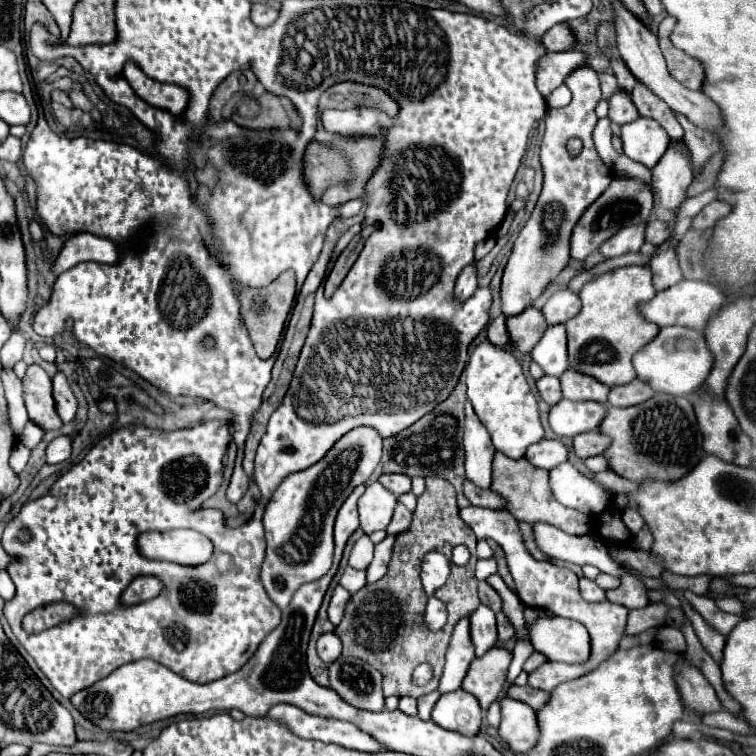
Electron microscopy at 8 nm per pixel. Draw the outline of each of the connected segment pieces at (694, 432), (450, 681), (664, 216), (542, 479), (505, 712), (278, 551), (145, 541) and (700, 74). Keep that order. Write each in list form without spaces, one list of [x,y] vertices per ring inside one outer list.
[[[655,394],[639,406],[609,406],[609,412],[601,422],[601,432],[613,438],[611,446],[603,454],[609,460],[609,468],[635,480],[637,484],[643,478],[677,480],[691,472],[691,468],[695,468],[705,454],[693,406],[685,396]]]
[[[463,618],[459,620],[459,624],[455,626],[455,632],[451,636],[449,648],[447,648],[447,662],[445,662],[445,670],[439,682],[439,692],[447,694],[447,692],[455,692],[461,688],[461,682],[465,678],[465,672],[471,664],[473,656],[473,646],[471,646],[471,636],[469,636],[469,620]]]
[[[667,148],[661,160],[655,164],[653,186],[655,186],[655,208],[653,214],[659,220],[675,226],[675,208],[685,200],[687,184],[693,180],[691,156],[683,156],[677,148]]]
[[[501,452],[495,454],[493,460],[493,486],[491,490],[503,494],[509,502],[509,512],[521,520],[531,524],[531,520],[541,520],[547,524],[553,524],[557,528],[561,528],[563,532],[571,534],[571,536],[581,536],[581,534],[589,534],[591,532],[591,518],[575,508],[567,508],[563,504],[559,504],[553,498],[553,492],[549,488],[549,472],[543,468],[535,468],[533,464],[527,462],[527,458],[521,460],[511,460],[507,456],[503,456]]]
[[[503,698],[499,736],[517,754],[531,750],[535,746],[535,740],[539,740],[539,724],[535,722],[535,710],[519,700]]]
[[[355,428],[307,470],[293,472],[273,492],[265,514],[267,556],[261,566],[261,582],[269,598],[285,608],[301,584],[325,576],[333,562],[333,524],[341,504],[355,486],[365,484],[381,458],[381,436],[373,428]]]
[[[195,530],[145,532],[137,540],[141,556],[149,560],[167,560],[181,564],[203,564],[213,554],[213,544],[207,536]]]
[[[667,15],[658,28],[659,45],[667,62],[669,74],[671,78],[675,78],[677,82],[681,82],[685,88],[698,91],[703,86],[705,80],[705,72],[703,72],[703,64],[699,60],[695,60],[693,56],[687,56],[685,52],[673,46],[668,37],[674,29],[676,19]]]

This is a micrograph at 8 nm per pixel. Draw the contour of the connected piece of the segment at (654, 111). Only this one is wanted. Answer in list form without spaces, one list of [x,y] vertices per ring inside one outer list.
[[[637,82],[637,86],[631,92],[631,98],[635,100],[641,116],[659,120],[659,124],[667,130],[667,134],[673,140],[681,140],[683,138],[683,128],[681,128],[675,112],[663,100],[659,100],[659,96],[655,96],[645,84]]]

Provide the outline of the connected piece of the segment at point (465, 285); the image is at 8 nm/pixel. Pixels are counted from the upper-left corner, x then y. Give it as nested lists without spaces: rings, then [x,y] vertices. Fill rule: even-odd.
[[[469,264],[461,270],[459,278],[457,278],[457,286],[455,286],[455,294],[459,300],[467,300],[477,288],[477,268],[475,264]]]

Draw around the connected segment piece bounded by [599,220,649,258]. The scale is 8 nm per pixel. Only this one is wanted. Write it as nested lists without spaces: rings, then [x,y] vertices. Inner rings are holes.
[[[645,220],[643,224],[633,224],[631,228],[623,228],[623,232],[617,232],[611,240],[607,240],[607,244],[599,248],[599,252],[605,254],[607,258],[615,258],[627,252],[639,252],[639,248],[645,242],[647,222],[649,220]]]

